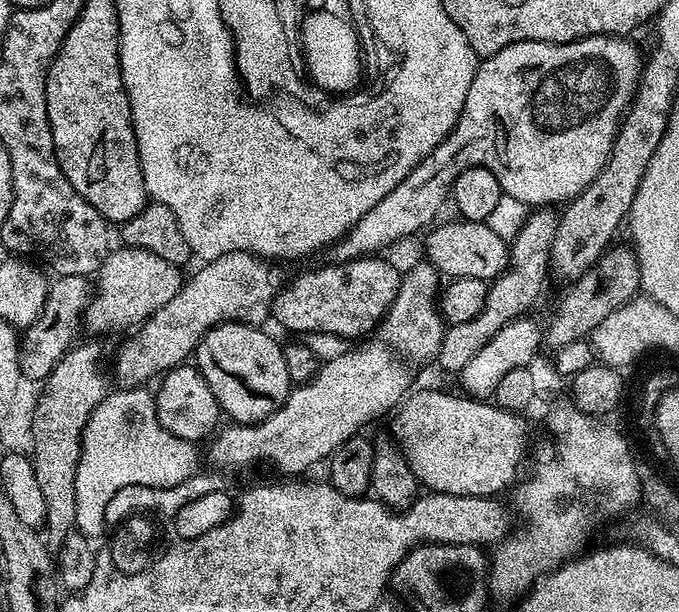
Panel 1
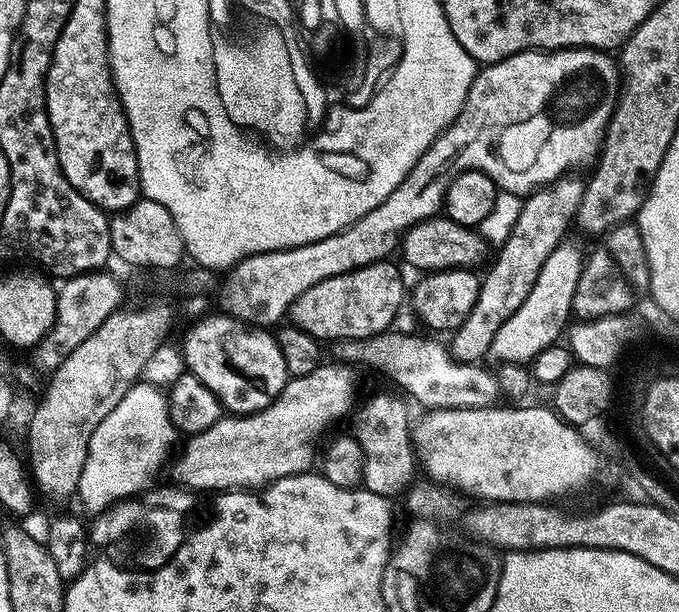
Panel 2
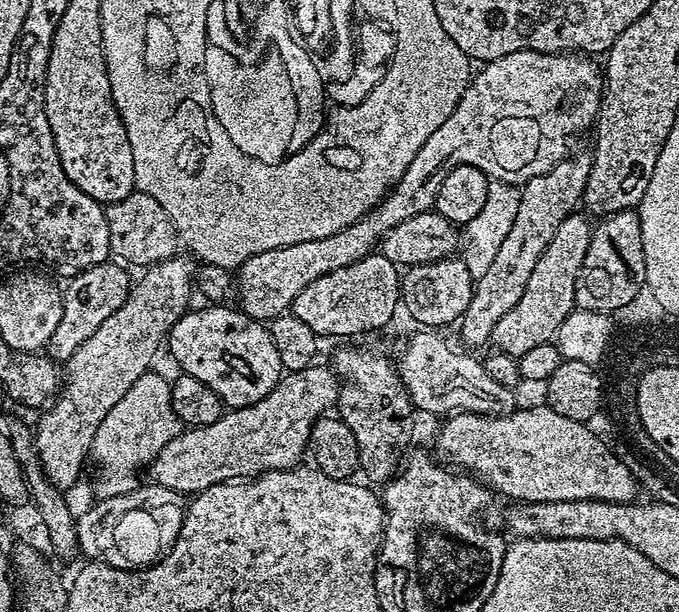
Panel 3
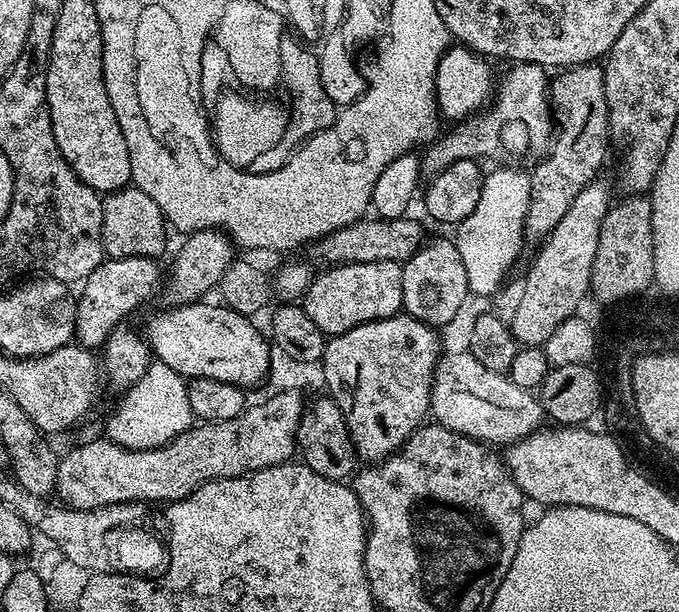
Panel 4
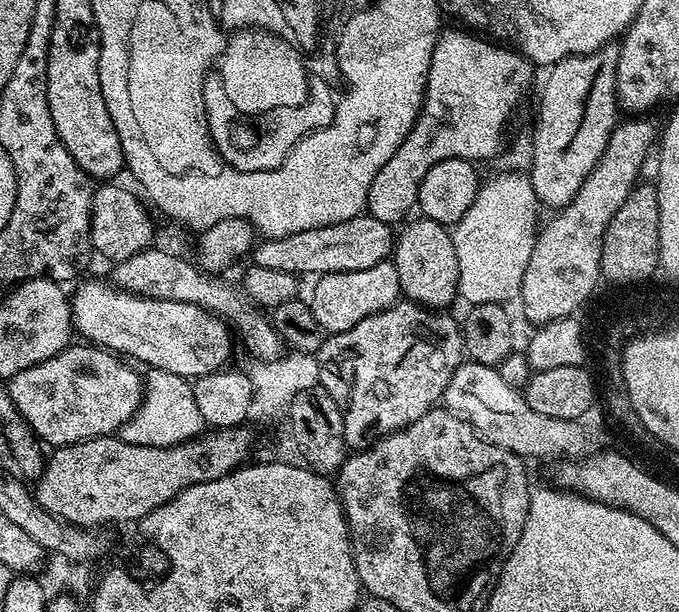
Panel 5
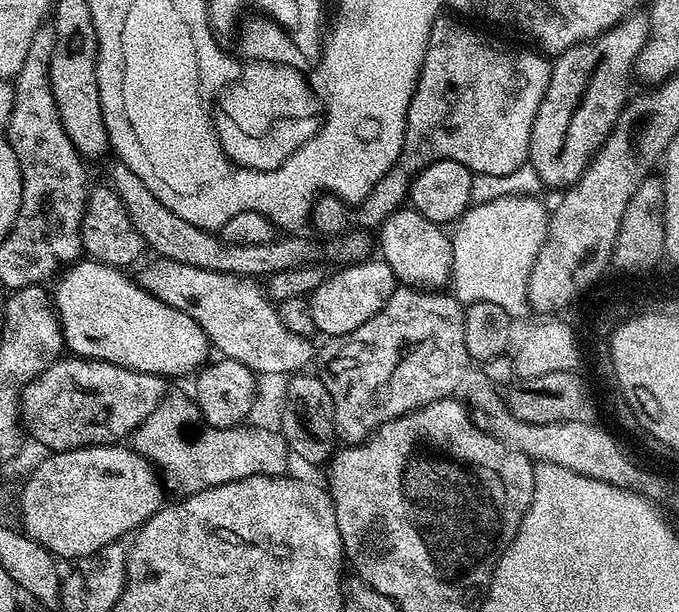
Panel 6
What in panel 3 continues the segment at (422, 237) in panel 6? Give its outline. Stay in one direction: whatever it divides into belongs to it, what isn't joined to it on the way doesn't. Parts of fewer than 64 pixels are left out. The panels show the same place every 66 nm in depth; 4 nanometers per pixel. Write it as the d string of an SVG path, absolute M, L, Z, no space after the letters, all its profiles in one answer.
M464 258L435 260L429 264L417 264L407 269L402 280L402 304L417 320L417 325L428 330L444 330L447 324L455 325L463 316L474 287L474 277Z

